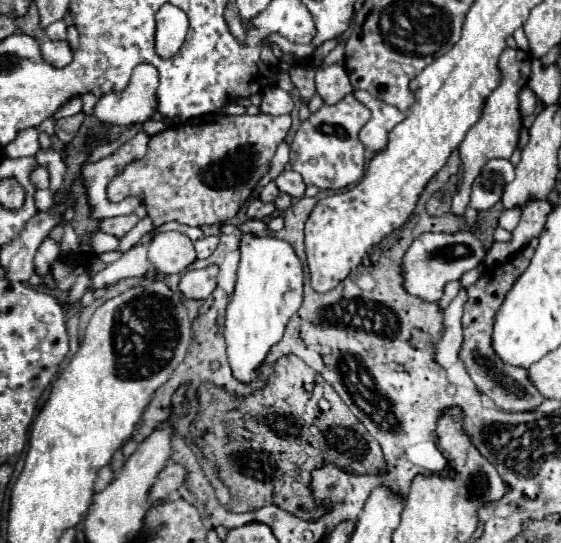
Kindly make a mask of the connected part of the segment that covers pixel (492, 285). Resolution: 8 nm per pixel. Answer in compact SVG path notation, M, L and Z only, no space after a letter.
M525 246L519 250L513 258L505 260L503 264L497 264L493 268L487 268L481 278L467 288L467 302L465 302L465 312L463 312L463 346L459 352L459 358L465 364L465 370L469 372L471 380L475 382L477 390L487 394L497 408L505 412L529 412L535 406L539 406L545 398L537 392L537 388L529 382L527 372L523 368L507 366L503 364L493 348L491 348L491 330L493 330L493 316L497 308L503 304L507 292L511 290L513 282L523 274L523 270L529 266L529 260L533 256L533 248Z

